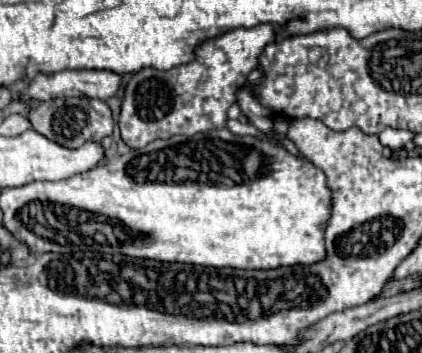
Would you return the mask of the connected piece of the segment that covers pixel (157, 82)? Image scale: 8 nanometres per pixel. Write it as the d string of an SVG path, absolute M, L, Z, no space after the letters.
M259 24L253 28L235 28L231 32L225 32L217 38L203 42L197 48L199 56L189 64L181 64L165 72L155 68L143 68L137 74L133 74L133 78L125 86L125 96L123 96L121 116L119 116L119 130L125 144L129 144L131 148L139 148L139 146L147 146L147 142L153 142L157 138L167 140L175 134L191 136L197 132L223 128L227 122L227 108L235 104L237 90L247 82L249 72L257 68L257 58L263 52L263 46L275 40L275 30L277 26L269 26L269 24Z

